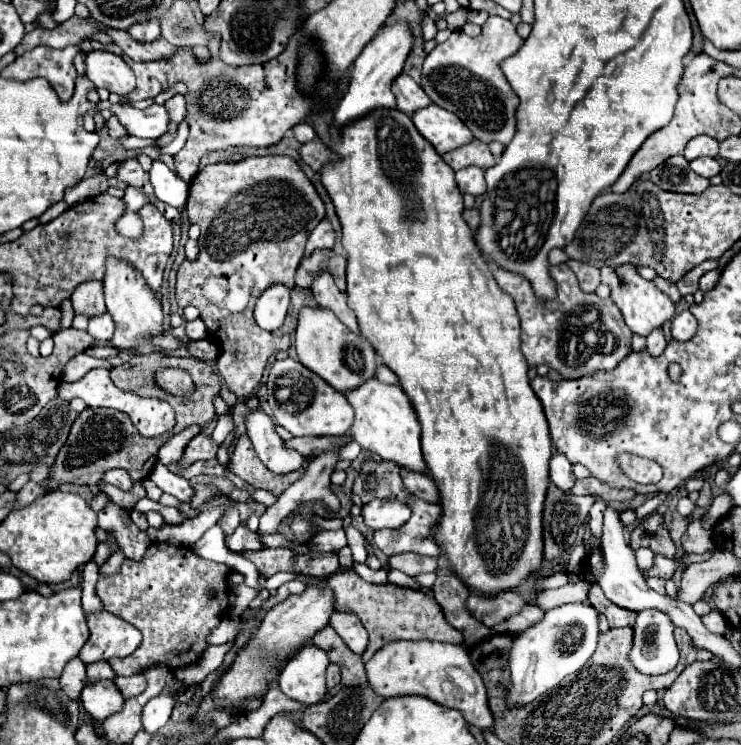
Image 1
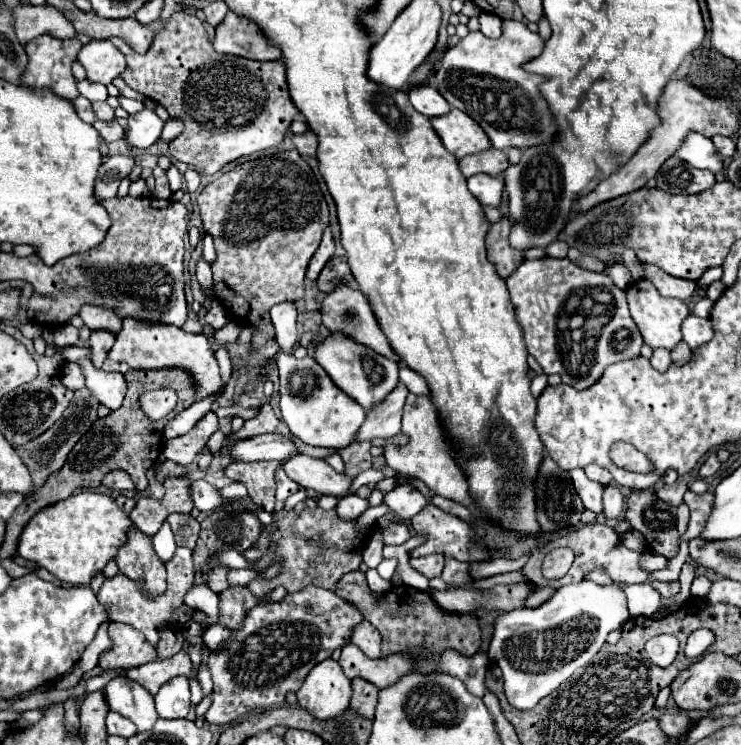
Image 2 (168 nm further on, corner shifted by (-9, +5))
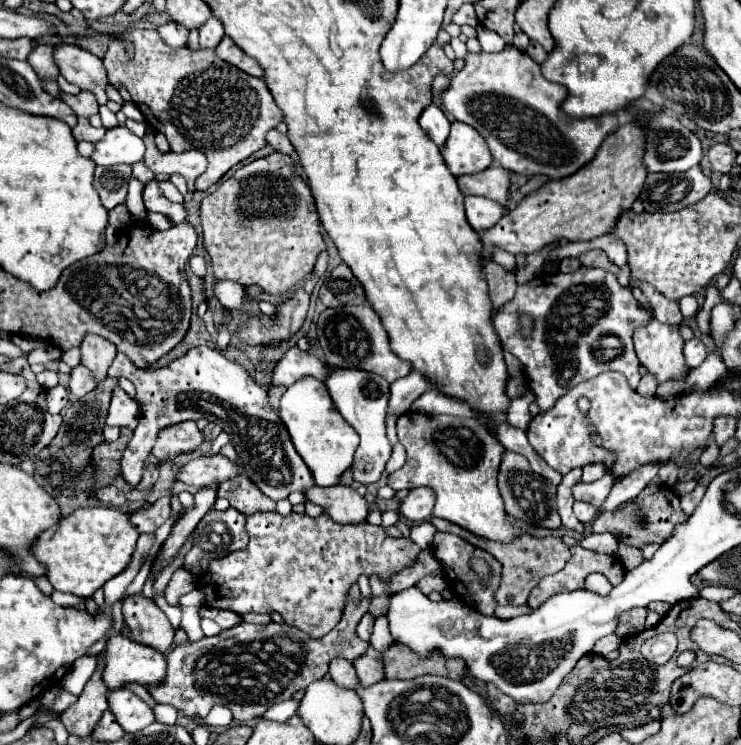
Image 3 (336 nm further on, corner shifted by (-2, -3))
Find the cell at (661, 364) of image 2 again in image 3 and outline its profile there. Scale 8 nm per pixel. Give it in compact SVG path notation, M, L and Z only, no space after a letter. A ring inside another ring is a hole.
M650 372L644 374L640 380L640 386L638 386L638 392L642 392L644 396L652 396L656 392L656 388L658 388L658 380Z

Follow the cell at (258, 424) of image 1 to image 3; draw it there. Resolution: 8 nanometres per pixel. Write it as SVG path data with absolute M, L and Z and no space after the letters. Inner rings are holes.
M312 486L302 490L302 494L308 502L322 506L324 512L340 524L364 522L370 512L364 496L360 496L352 486Z

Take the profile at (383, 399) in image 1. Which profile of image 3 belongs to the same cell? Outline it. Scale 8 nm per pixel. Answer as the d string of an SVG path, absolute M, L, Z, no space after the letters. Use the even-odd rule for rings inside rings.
M406 412L398 418L398 438L408 452L406 464L388 476L392 490L412 490L428 486L436 494L434 514L450 520L482 538L496 542L510 542L522 532L508 520L502 496L496 486L498 464L504 446L484 428L478 418L458 416L424 416ZM444 442L444 444L438 444Z

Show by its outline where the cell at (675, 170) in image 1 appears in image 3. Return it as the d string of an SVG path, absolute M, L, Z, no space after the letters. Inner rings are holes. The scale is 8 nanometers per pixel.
M692 168L684 174L650 172L640 198L644 200L646 212L676 212L700 202L710 190L712 182L700 168Z

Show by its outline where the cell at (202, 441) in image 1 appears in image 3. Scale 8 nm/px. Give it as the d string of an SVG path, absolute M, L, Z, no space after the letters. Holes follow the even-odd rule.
M182 422L160 432L152 454L158 458L158 464L164 464L180 454L200 448L202 442L204 442L204 432L198 430L196 422Z

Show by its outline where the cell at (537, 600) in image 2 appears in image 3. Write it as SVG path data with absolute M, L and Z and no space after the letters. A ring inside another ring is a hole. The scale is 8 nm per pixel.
M522 604L522 606L498 606L494 614L498 618L514 618L514 616L520 616L520 614L526 614L526 612L530 612L528 604Z

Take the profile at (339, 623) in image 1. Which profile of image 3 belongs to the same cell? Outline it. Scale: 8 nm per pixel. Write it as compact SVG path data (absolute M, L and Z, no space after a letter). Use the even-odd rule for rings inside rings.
M368 646L368 650L354 660L354 668L358 672L362 686L372 686L384 678L382 654L378 650L374 650L372 646Z

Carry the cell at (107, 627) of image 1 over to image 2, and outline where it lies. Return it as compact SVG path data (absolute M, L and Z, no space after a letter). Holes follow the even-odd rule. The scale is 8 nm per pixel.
M111 622L109 636L113 640L113 648L99 660L99 666L103 670L129 670L157 660L157 648L149 644L139 630L127 624Z

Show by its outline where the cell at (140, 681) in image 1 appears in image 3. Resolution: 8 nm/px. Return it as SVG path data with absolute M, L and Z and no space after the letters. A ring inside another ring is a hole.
M422 550L414 562L406 566L406 570L394 572L386 580L382 576L370 576L372 596L360 596L358 602L348 598L340 622L322 638L312 638L286 622L270 622L268 626L240 622L234 628L222 630L218 636L204 638L200 642L184 642L166 654L166 676L158 686L148 688L148 692L156 702L174 704L174 708L184 712L188 718L196 714L206 718L216 704L226 704L238 722L264 716L264 712L274 704L290 700L294 692L304 690L308 684L322 678L328 672L332 658L342 656L352 662L356 656L362 656L368 642L358 638L356 626L376 596L406 590L438 568L440 562L434 558L432 550Z

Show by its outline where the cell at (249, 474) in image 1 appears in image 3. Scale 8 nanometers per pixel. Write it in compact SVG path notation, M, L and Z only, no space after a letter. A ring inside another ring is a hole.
M238 476L230 484L218 484L218 496L228 498L230 506L246 516L256 514L260 510L276 508L276 502L270 500L266 494L262 494L260 488L248 476Z

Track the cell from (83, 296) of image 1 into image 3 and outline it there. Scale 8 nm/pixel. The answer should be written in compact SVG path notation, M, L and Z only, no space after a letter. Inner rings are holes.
M86 334L80 344L80 352L82 364L86 364L94 372L96 382L104 380L108 366L116 356L116 346L98 334Z

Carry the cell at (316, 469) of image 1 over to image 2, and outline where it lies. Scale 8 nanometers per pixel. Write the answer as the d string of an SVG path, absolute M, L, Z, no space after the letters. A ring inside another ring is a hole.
M399 382L397 388L385 398L385 402L367 414L367 420L361 426L357 440L395 436L401 430L401 414L403 414L403 404L407 394L409 394L407 386Z

